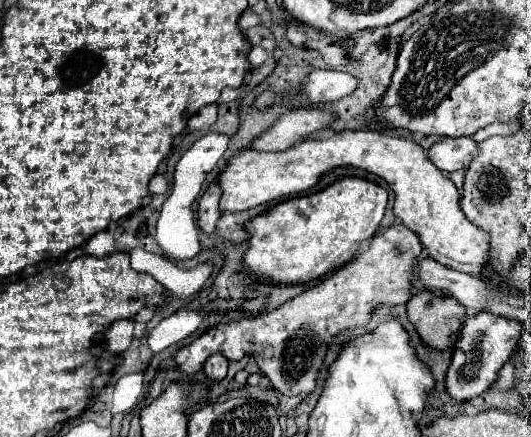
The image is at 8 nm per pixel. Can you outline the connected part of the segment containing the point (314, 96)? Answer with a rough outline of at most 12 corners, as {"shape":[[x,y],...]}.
{"shape":[[312,70],[302,96],[318,106],[348,96],[358,86],[352,74]]}

